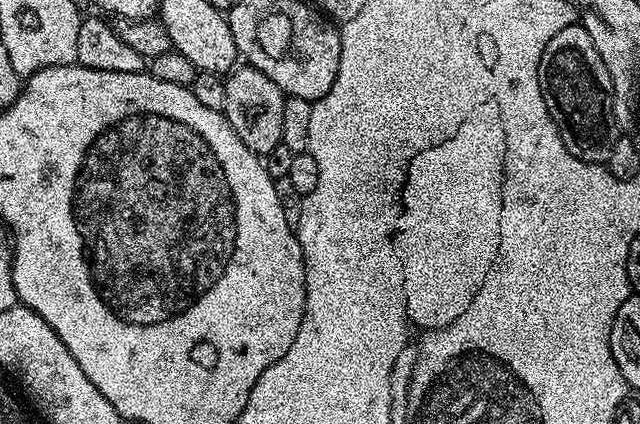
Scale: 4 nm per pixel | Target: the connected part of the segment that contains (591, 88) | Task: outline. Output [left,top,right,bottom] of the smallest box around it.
[538,24,618,163]

